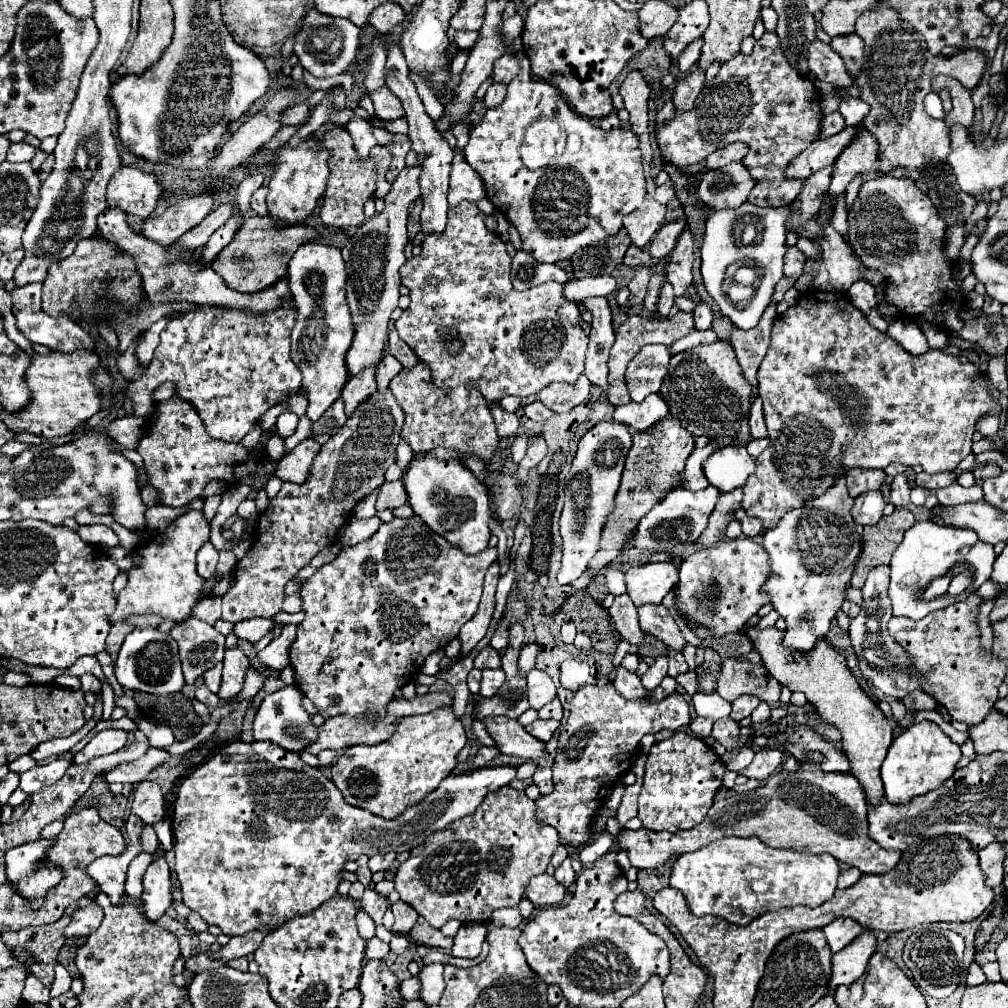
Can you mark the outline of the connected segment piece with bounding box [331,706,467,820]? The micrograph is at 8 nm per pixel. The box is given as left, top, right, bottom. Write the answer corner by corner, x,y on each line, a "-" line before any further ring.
449,706
423,716
397,718
395,734
389,740
375,746
347,748
331,766
331,780
347,804
393,820
407,806
419,804
451,774
465,742
465,730

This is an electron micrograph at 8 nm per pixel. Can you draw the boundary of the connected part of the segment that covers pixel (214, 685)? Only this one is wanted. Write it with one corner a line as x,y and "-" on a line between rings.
217,664
217,666
213,666
211,670
207,670
205,674
203,674
203,682
205,682
205,686
211,690
211,692
217,692
219,690
219,686
221,686
221,664

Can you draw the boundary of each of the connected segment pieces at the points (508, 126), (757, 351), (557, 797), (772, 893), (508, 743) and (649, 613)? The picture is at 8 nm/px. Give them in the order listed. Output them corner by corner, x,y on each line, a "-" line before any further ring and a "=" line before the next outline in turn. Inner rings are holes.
524,50
515,55
521,64
521,74
507,86
505,102
489,108
481,124
471,132
465,146
465,160
483,178
487,198
521,234
523,250
531,252
537,262
555,264
571,258
591,242
615,236
623,226
623,216
641,206
645,198
645,176
639,138
631,130
617,128
607,132
595,128
587,118
581,118
569,108
553,84
531,76
=
769,304
767,310
763,312
763,318
759,320
759,324
751,330
741,330
737,327
733,328
729,342
735,349
737,360
745,380
751,384
753,390
757,390
757,368
767,352
769,346
769,336
771,336
771,326
775,320
777,312
775,312
775,304
=
613,684
583,686
575,692
569,708
569,720
559,732
559,746
553,764
553,792
539,796
537,820
559,832
563,846
579,848
589,840
589,824
595,812
605,804
607,790
630,769
628,760
637,750
641,738
659,730
679,730
689,724
689,704
679,692
649,702
623,698
=
723,838
695,852
679,854
671,868
669,886
685,894
695,916
715,914
731,924
747,926
765,912
793,906
821,906
837,888
839,864
829,854
799,854
775,850
757,838
=
493,716
493,718
483,718
483,724
489,736
499,744
501,754
535,760
545,752
545,744
527,734
517,720
505,716
=
645,604
637,608
637,616
639,616
639,628
645,634
651,634
659,640
663,640
669,648
681,652
683,646
687,644
683,638
683,632
679,630
675,618
671,616
671,612
665,606
655,606
655,604

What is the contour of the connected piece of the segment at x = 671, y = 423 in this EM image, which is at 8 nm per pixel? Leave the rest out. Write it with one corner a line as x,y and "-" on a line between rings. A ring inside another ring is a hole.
667,414
663,420
659,420
649,430
633,434
633,446
627,454
619,494
615,498
617,506
615,506
611,518
607,520
607,526
603,528
601,550
593,556
593,560
589,564
589,570
593,574
599,574
601,568
611,564
619,556
623,546
633,538
639,520
655,504
659,504
669,492
679,488
681,472
685,470
685,462
693,450
695,450
695,438
691,436
691,432
683,430
679,420
673,418
671,414

